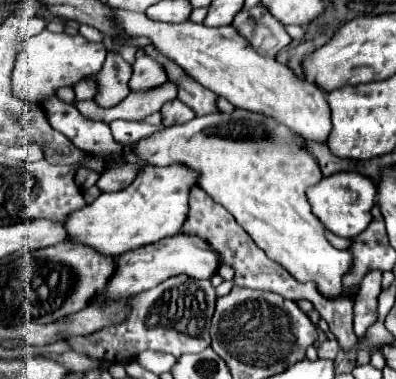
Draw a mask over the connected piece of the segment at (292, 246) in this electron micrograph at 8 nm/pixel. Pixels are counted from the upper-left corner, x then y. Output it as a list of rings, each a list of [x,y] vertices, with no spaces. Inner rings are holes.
[[[235,109],[233,113],[211,113],[203,117],[195,117],[189,123],[167,127],[165,131],[151,135],[139,143],[135,143],[135,153],[145,159],[149,165],[173,165],[183,163],[201,173],[199,187],[205,189],[219,205],[223,205],[241,227],[251,235],[251,239],[261,247],[267,257],[281,267],[285,267],[299,283],[313,281],[319,293],[327,299],[335,299],[339,295],[357,295],[359,287],[347,289],[343,287],[343,277],[353,269],[353,255],[349,251],[335,249],[327,237],[321,221],[311,213],[311,207],[305,199],[305,189],[321,181],[321,169],[317,159],[307,151],[305,139],[273,121],[263,113],[253,113],[245,109]]]

